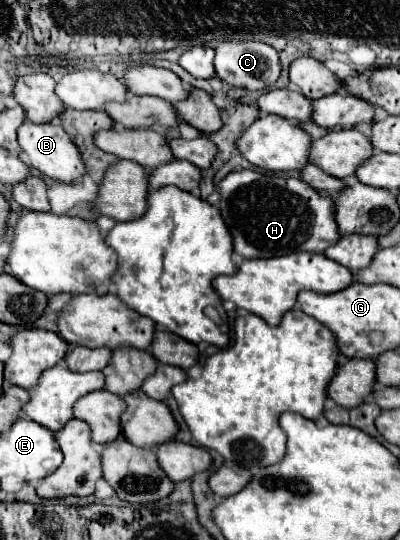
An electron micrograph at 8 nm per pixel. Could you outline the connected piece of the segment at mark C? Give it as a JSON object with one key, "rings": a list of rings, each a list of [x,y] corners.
{"rings":[[[222,42],[216,46],[216,58],[214,58],[216,76],[232,86],[246,88],[246,90],[264,90],[272,86],[272,74],[274,82],[280,76],[280,60],[278,52],[262,42]]]}

